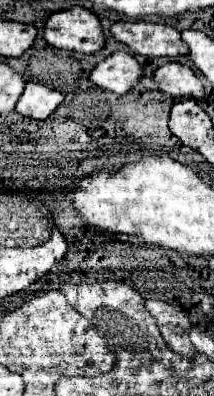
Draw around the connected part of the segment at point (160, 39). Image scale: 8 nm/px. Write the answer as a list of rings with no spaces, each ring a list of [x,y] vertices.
[[[117,21],[111,23],[111,35],[125,43],[131,53],[143,57],[177,57],[187,55],[185,43],[179,37],[179,31],[161,25],[161,23],[147,23],[147,21]]]

